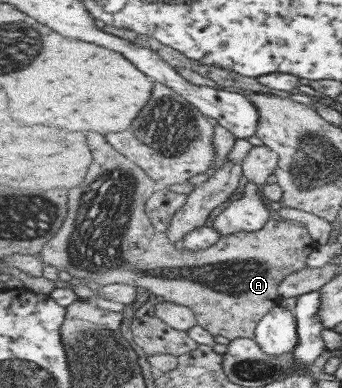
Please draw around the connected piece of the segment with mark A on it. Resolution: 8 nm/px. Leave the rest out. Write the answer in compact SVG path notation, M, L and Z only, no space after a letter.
M90 132L90 136L88 136L88 138L90 138L90 148L94 150L94 166L92 166L92 170L96 170L98 174L96 174L96 172L94 172L94 176L90 176L90 174L88 174L88 178L86 178L84 186L78 186L78 188L76 188L76 194L80 196L80 200L76 200L76 196L74 196L74 194L70 196L70 214L68 214L68 220L66 220L66 224L64 224L62 232L60 232L56 238L52 238L50 242L47 242L44 245L44 248L39 255L41 259L47 265L54 266L59 271L69 273L74 279L79 279L81 283L86 283L89 286L108 286L109 284L129 282L135 287L146 289L158 299L188 306L188 308L193 309L196 313L198 325L204 329L208 329L208 331L213 335L219 334L231 341L239 338L254 339L258 323L274 307L278 306L280 304L280 300L282 300L280 293L280 285L282 284L282 281L284 281L284 279L286 279L290 274L297 273L300 270L308 268L306 266L306 260L308 260L307 256L312 252L312 250L316 250L316 247L318 246L318 242L313 235L310 234L309 230L303 224L298 224L297 222L277 217L277 219L270 219L269 223L258 231L244 231L236 234L221 235L221 239L214 246L200 251L176 248L176 244L172 243L172 239L168 237L167 233L162 233L152 226L152 220L150 220L150 216L146 214L146 200L156 192L159 188L159 184L150 177L142 167L138 166L138 163L134 163L134 161L126 157L126 155L120 154L120 152L118 152L118 150L116 150L108 140L106 140L106 136L104 136L104 134L100 134L100 132Z

